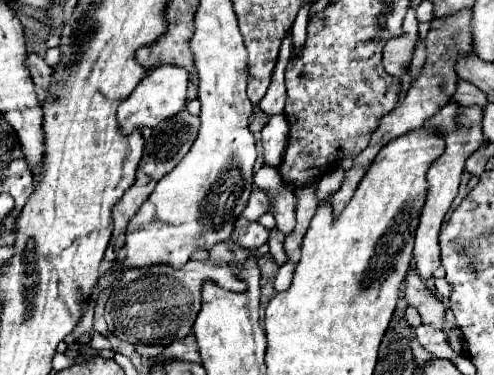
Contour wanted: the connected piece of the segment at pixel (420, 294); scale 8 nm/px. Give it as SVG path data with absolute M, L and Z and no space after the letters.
M409 268L405 278L405 300L417 308L423 322L443 328L445 306L433 292L423 286L423 282L419 282L419 274L415 272L415 268Z

